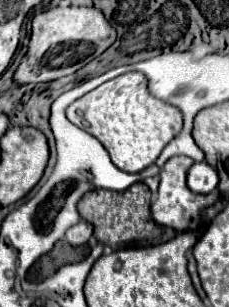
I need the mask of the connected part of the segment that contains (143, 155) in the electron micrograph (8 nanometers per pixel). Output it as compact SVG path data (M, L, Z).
M143 73L119 75L67 107L67 119L101 141L111 161L127 173L139 173L153 165L163 147L181 131L183 115L177 107L153 97Z

